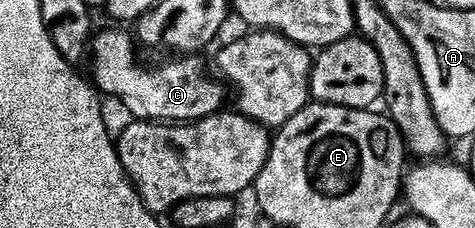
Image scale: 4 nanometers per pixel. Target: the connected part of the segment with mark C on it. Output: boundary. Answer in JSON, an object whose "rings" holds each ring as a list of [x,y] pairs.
{"rings":[[[112,27],[116,28],[104,28],[101,32],[99,29],[91,37],[91,79],[105,97],[117,96],[124,103],[129,117],[152,122],[187,122],[221,111],[223,104],[220,103],[224,100],[225,85],[219,79],[216,81],[214,77],[208,76],[199,55],[184,54],[179,58],[172,58],[176,60],[151,72],[136,61],[136,48],[132,45],[131,38],[120,29],[123,27]]]}

